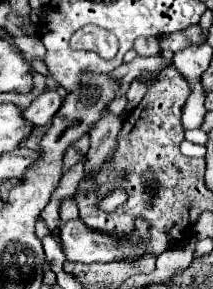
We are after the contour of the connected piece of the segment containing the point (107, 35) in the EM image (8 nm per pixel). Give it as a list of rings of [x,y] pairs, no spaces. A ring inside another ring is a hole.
[[[88,25],[88,27],[78,29],[72,35],[70,49],[90,49],[90,51],[96,51],[98,55],[102,55],[104,59],[106,57],[112,59],[116,55],[116,51],[118,51],[118,39],[106,29]]]

